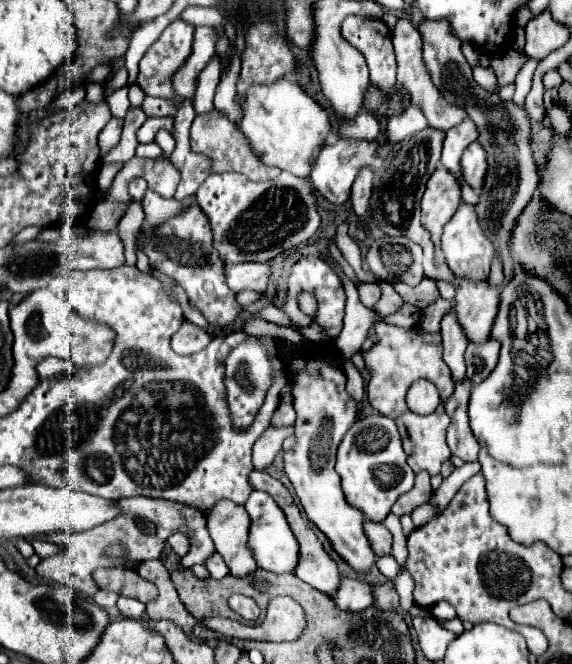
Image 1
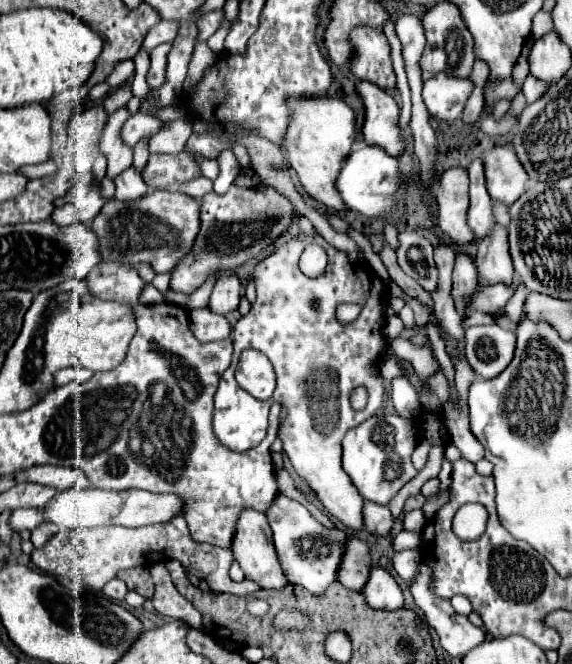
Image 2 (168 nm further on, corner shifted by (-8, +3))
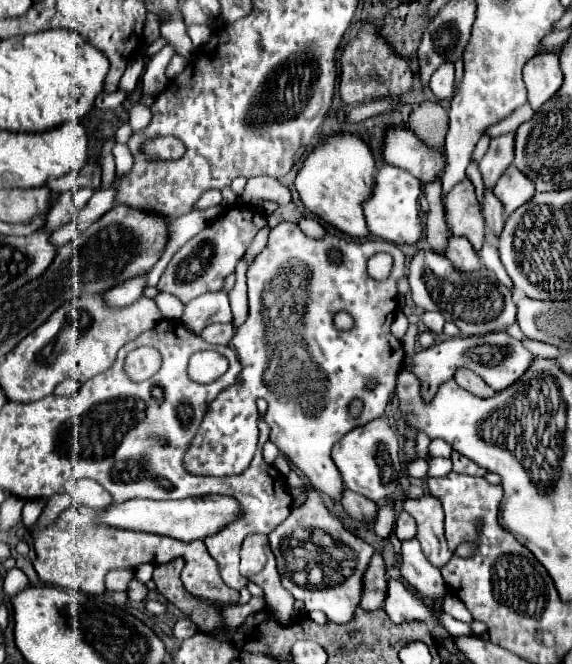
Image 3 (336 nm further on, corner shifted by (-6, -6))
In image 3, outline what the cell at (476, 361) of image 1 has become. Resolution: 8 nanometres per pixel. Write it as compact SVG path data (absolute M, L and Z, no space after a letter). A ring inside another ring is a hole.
M494 332L494 334L486 334L486 336L476 336L476 338L456 336L456 338L442 340L440 344L418 350L412 356L412 360L414 360L412 372L422 380L422 394L426 398L430 398L442 382L454 378L454 372L458 368L472 370L496 392L504 390L506 386L512 386L530 368L534 354L528 348L524 348L524 344L520 340L514 340L506 332Z

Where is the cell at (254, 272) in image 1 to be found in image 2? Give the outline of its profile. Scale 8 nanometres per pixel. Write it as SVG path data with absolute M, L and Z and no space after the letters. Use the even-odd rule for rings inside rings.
M224 275L216 281L214 291L210 295L210 309L218 315L234 311L238 307L238 293L240 293L240 279L238 275Z

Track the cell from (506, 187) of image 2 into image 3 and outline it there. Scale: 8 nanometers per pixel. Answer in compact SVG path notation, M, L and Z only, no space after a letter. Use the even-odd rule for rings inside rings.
M510 166L502 178L494 186L494 194L504 204L506 216L510 216L516 208L526 204L534 196L534 182L530 182L518 168Z

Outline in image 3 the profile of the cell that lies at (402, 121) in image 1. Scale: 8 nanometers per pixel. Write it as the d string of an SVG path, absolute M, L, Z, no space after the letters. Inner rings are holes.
M446 60L430 78L430 88L432 88L434 96L440 100L450 100L454 94L454 80L455 63L453 60Z

